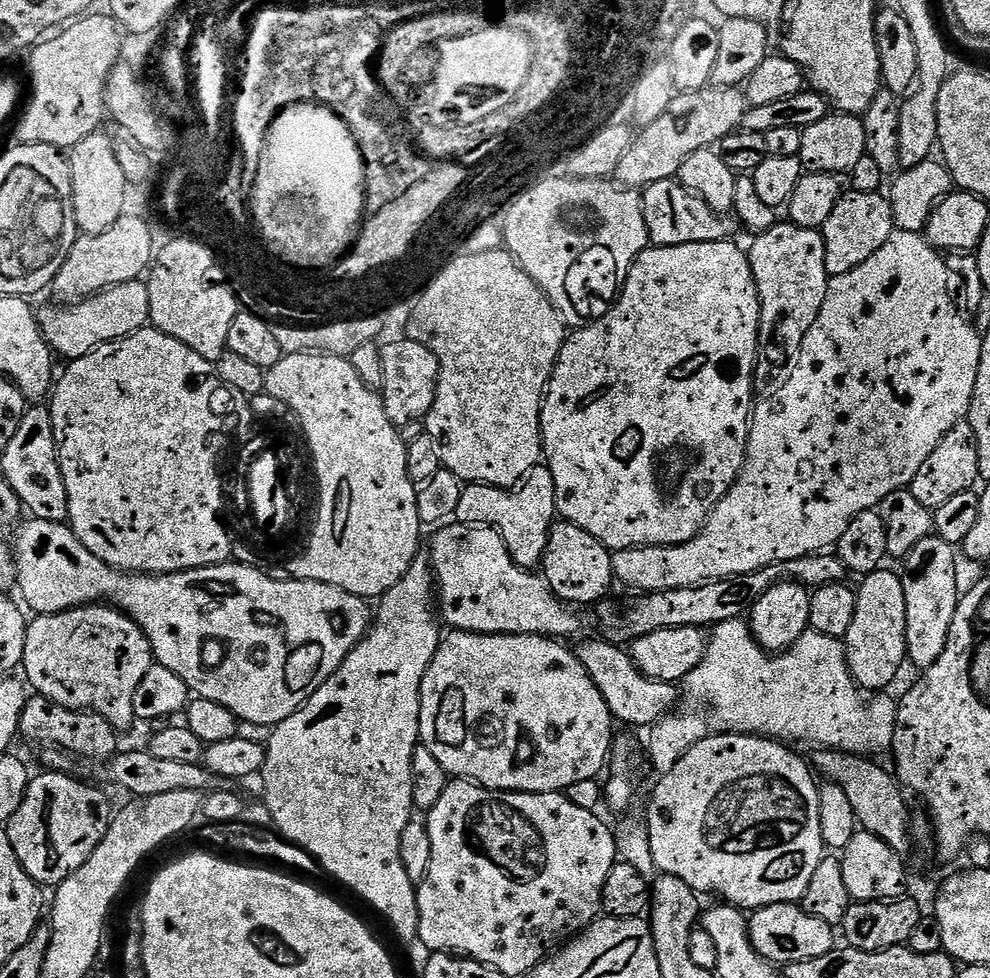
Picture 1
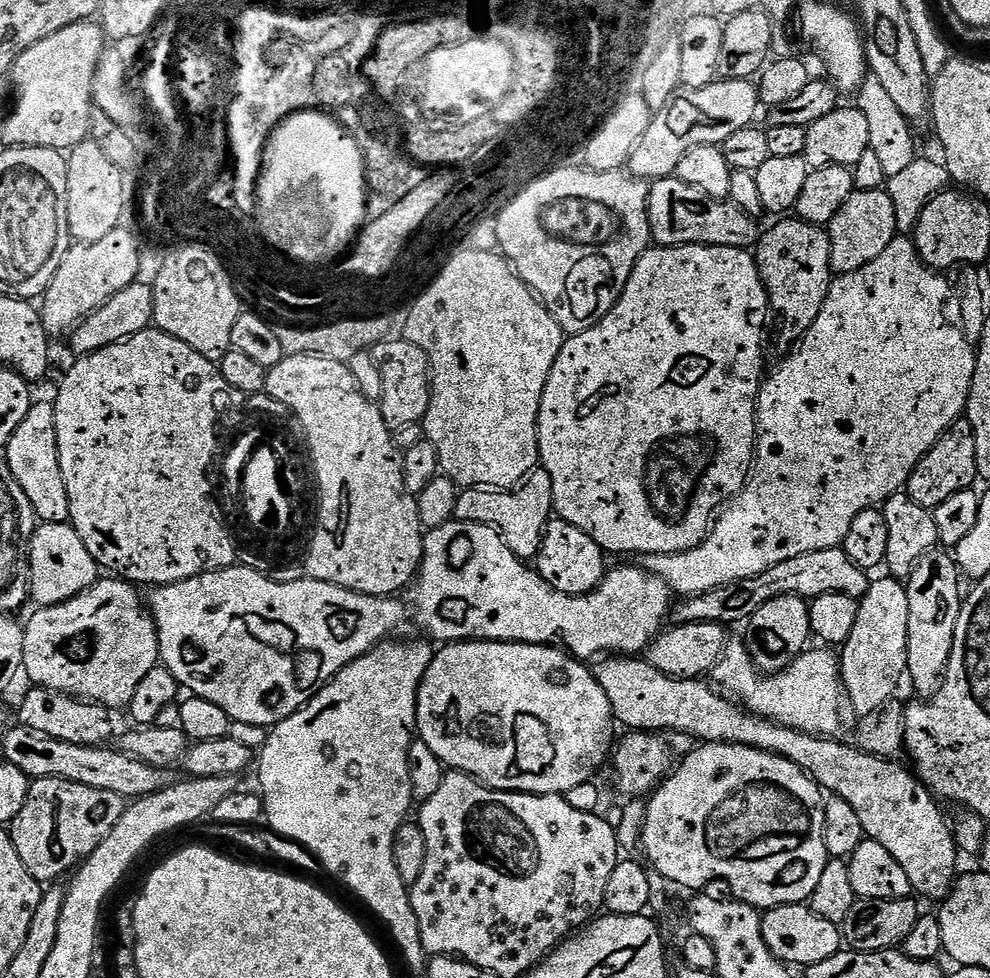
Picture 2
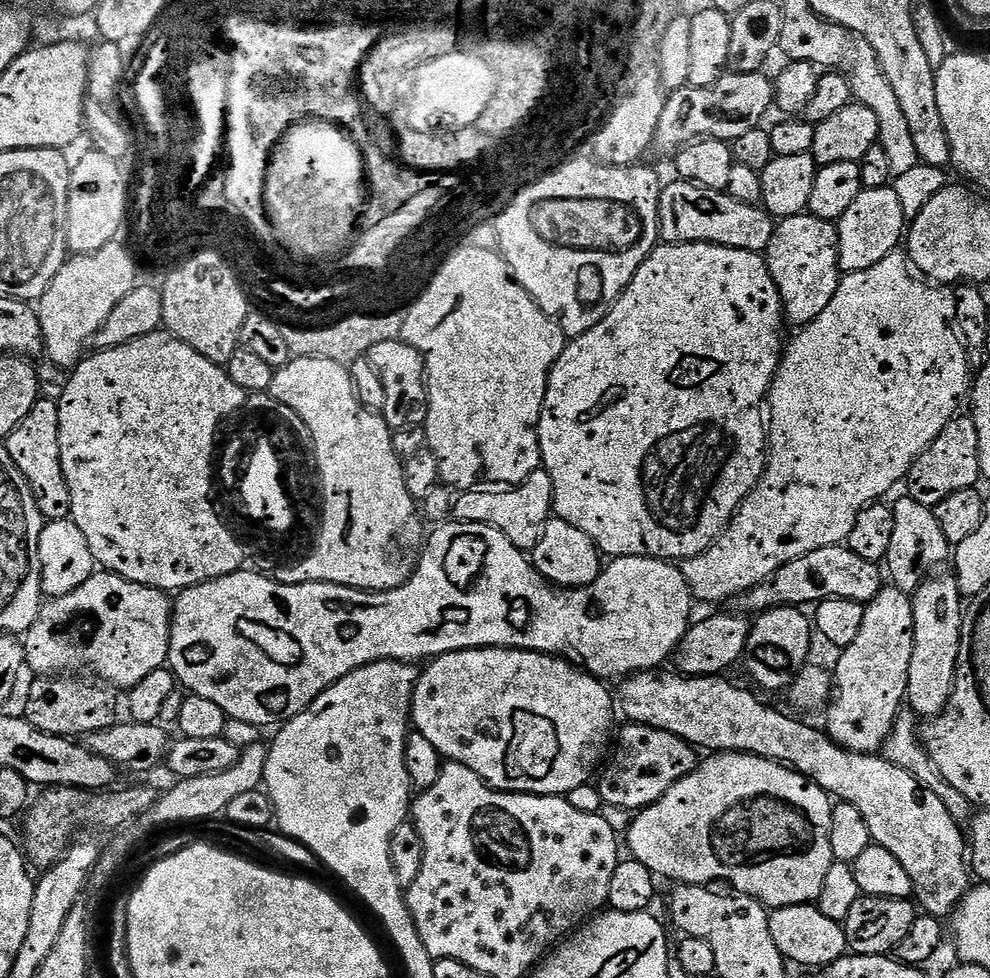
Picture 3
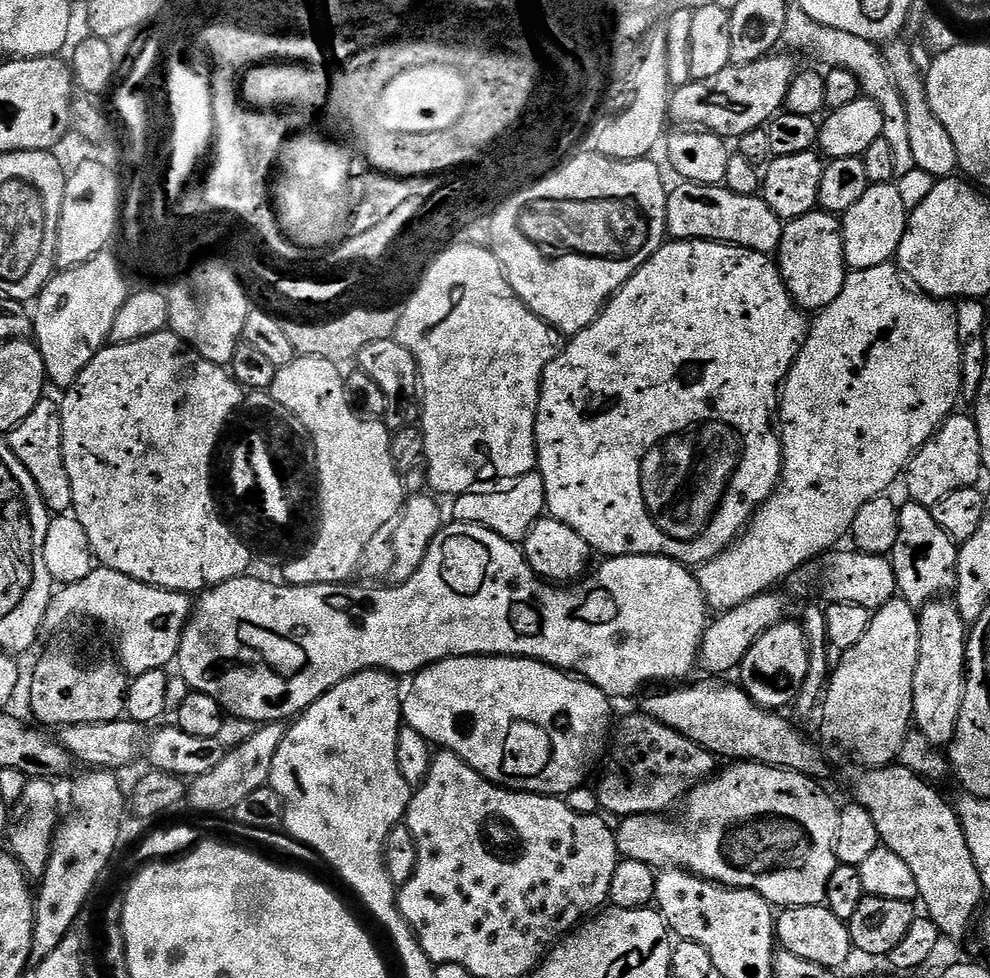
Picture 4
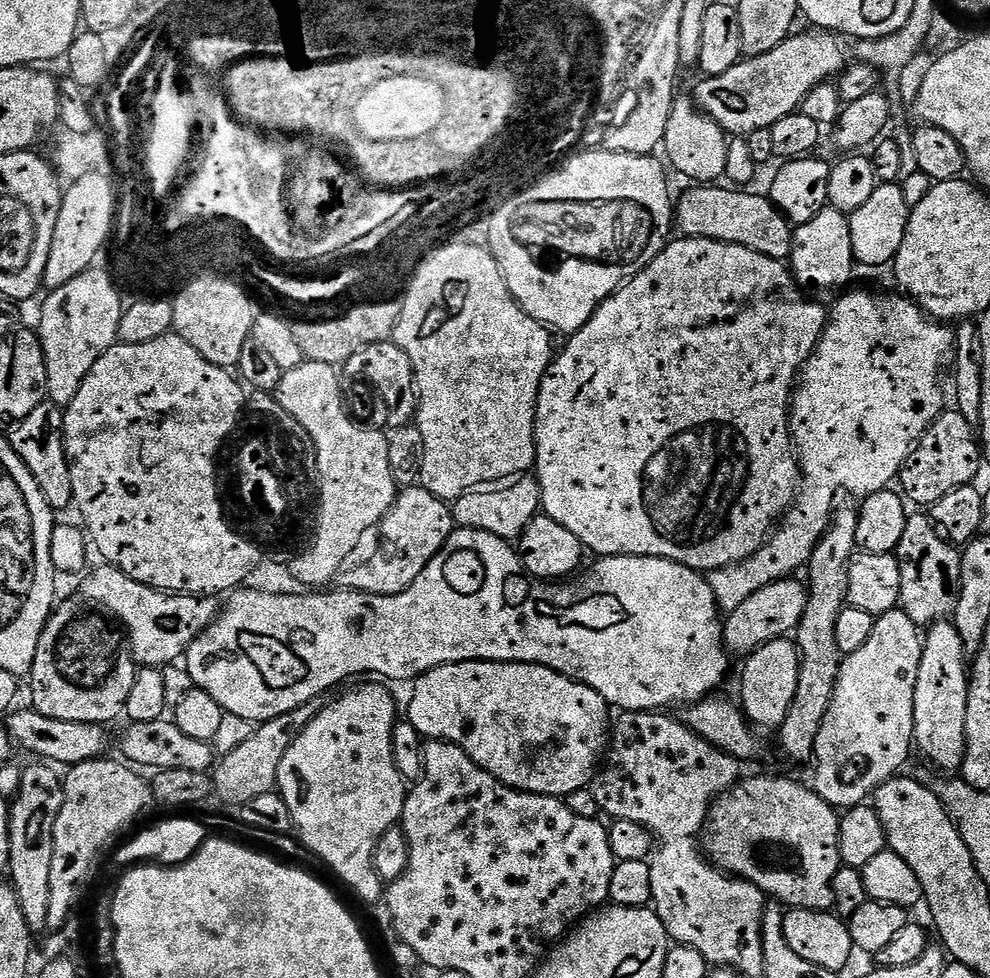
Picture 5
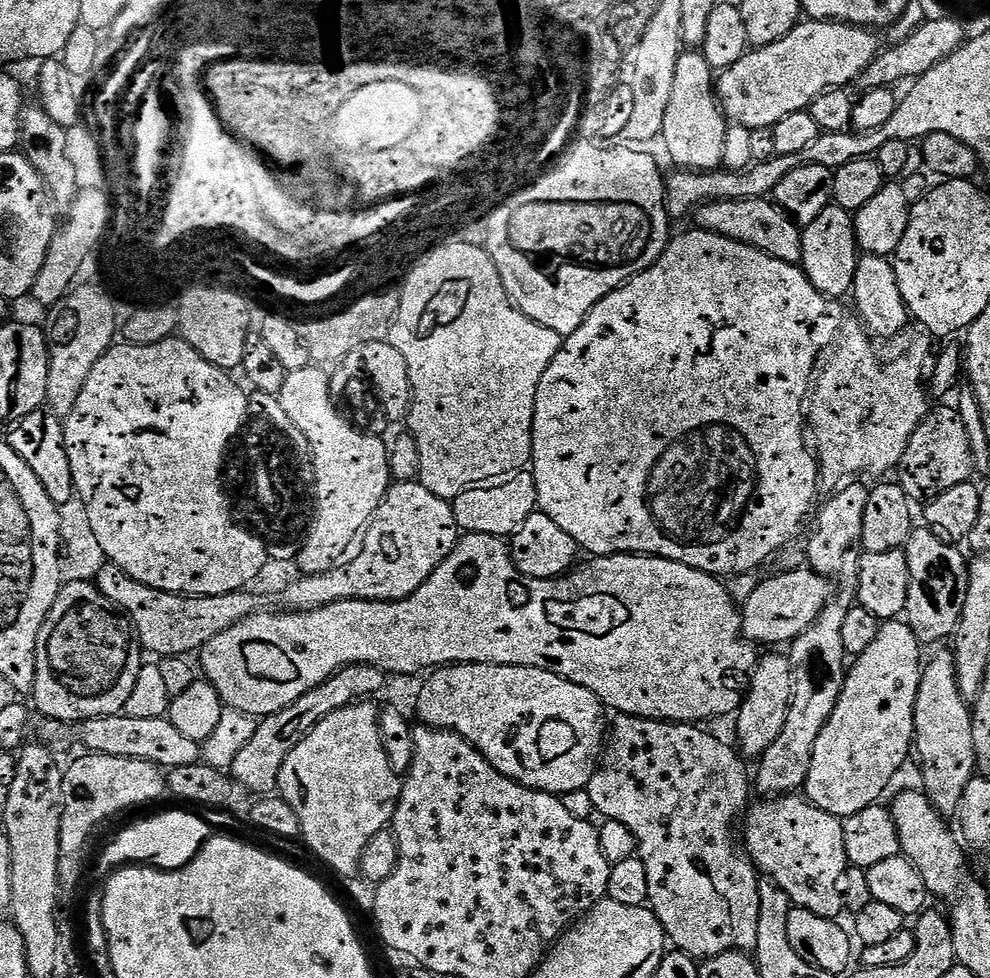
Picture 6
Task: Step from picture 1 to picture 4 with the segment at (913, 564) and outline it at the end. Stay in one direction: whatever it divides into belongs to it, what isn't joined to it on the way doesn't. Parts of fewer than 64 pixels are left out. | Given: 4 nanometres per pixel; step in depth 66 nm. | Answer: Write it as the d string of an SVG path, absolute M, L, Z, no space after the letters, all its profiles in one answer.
M933 598L918 612L920 641L918 670L914 670L914 724L937 746L951 745L956 733L958 714L964 697L964 662L969 629L960 617L955 603L948 598Z

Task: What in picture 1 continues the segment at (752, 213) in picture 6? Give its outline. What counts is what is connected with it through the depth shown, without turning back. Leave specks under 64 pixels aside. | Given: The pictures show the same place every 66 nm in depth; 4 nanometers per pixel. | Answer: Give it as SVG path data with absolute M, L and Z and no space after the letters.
M679 179L663 180L662 182L654 182L649 188L643 189L642 192L642 214L646 218L646 230L648 231L648 239L655 247L665 248L666 246L682 246L683 244L693 244L694 242L718 242L719 240L729 239L733 234L732 231L737 231L738 224L735 219L729 218L725 213L716 212L702 198L695 196L688 188L682 187Z

